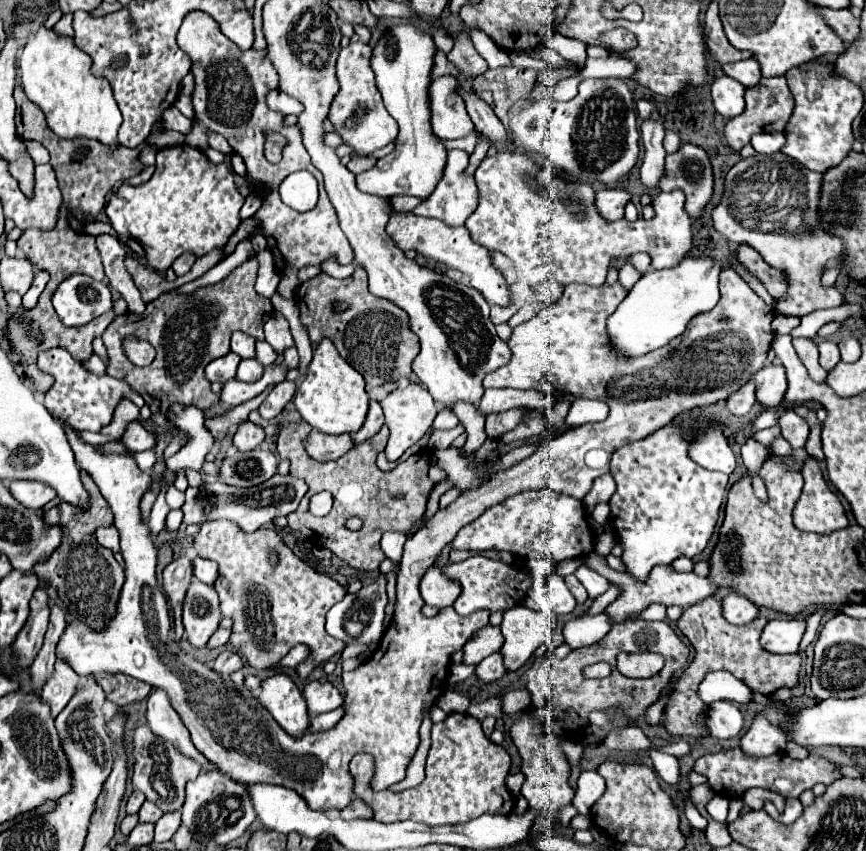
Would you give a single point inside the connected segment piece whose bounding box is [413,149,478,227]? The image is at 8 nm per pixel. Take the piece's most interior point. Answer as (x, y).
(456, 197)

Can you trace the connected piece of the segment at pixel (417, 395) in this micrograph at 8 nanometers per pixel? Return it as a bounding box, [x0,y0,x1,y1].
[380,383,438,461]

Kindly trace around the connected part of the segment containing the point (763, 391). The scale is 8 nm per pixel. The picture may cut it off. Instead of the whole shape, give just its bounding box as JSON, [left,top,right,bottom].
[756,365,786,409]

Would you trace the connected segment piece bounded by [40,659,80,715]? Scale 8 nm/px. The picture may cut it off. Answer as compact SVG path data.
M56 659L54 675L44 683L40 691L42 699L50 703L52 715L58 715L66 707L70 697L76 693L78 683L80 683L78 673L64 659Z

